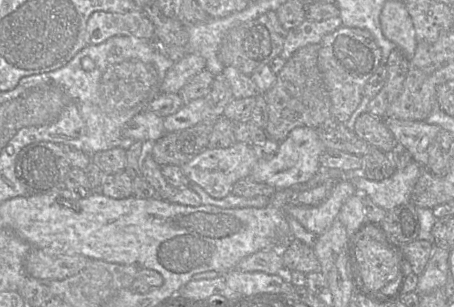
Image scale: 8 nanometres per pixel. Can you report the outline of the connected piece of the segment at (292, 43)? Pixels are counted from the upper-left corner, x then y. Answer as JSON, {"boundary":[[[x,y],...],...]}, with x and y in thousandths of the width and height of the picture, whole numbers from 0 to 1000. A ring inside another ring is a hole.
{"boundary":[[[749,52],[711,68],[672,65],[634,98],[617,182],[630,199],[659,160],[687,143],[707,143],[711,124],[756,85]]]}

